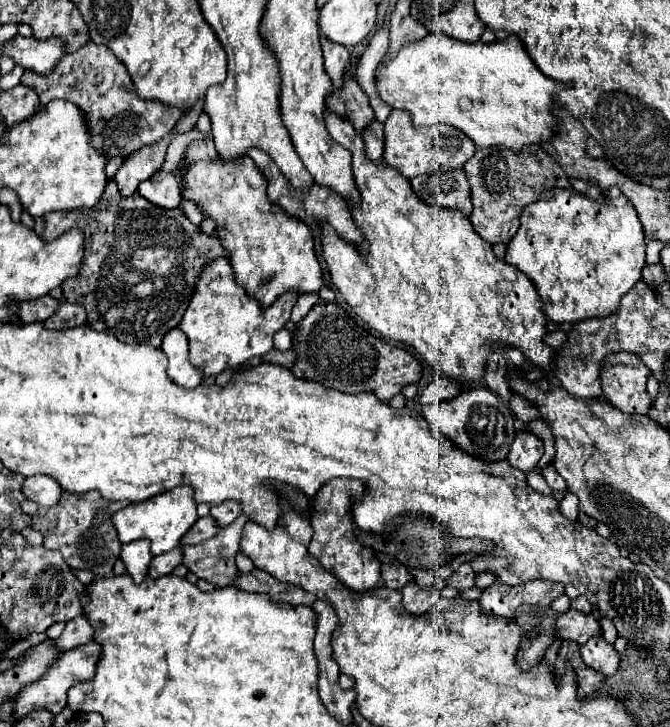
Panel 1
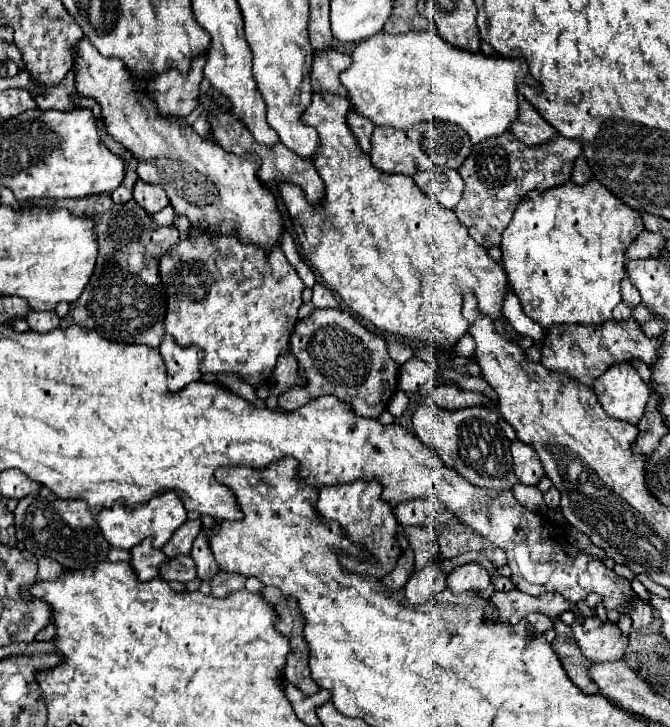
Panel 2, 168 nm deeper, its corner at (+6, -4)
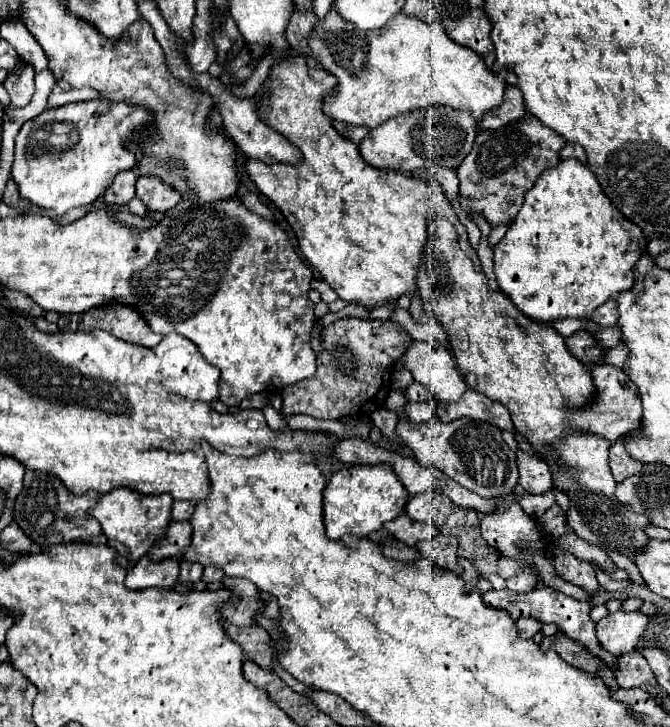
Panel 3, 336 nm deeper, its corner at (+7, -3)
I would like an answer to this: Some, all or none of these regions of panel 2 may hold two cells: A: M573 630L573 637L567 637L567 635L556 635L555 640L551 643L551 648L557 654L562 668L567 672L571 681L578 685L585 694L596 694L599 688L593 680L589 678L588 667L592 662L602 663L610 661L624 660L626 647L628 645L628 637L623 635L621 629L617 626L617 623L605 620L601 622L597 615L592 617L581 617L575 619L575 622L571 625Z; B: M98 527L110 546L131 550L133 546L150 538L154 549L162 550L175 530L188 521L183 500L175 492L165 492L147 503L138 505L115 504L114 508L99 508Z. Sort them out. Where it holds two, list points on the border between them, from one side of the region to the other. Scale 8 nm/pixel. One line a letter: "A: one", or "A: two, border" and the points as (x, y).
A: two, border (573, 636), (580, 651), (591, 662)
B: one

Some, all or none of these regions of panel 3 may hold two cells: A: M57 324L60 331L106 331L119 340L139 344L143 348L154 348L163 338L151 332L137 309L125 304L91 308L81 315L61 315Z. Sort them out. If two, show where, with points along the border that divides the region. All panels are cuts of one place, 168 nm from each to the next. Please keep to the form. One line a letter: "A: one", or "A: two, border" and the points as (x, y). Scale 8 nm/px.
A: one

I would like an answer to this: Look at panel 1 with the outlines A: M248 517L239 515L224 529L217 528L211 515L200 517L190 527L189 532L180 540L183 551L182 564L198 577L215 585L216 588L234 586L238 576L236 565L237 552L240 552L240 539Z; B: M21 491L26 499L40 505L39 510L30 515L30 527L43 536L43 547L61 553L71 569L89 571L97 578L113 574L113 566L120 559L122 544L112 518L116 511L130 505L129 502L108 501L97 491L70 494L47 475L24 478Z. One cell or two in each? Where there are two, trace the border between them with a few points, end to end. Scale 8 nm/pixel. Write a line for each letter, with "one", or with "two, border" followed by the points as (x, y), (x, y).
A: two, border (220, 529), (216, 535), (211, 536), (202, 543), (180, 546)
B: two, border (65, 491), (51, 506), (40, 506)

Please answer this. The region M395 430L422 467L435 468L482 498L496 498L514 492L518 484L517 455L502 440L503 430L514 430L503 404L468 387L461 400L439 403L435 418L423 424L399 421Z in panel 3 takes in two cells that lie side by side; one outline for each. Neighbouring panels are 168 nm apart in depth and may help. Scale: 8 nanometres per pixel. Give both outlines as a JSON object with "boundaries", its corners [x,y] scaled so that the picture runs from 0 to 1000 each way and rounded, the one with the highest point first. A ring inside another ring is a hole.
{"boundaries":[[[[699,532],[688,550],[670,556],[655,554],[649,564],[649,574],[660,582],[676,580],[688,575],[733,580],[739,589],[751,591],[767,591],[764,576],[751,556],[734,552],[733,547],[721,545],[713,536]]],[[[649,574],[631,583],[596,579],[590,591],[630,642],[649,644],[712,682],[740,685],[767,677],[773,666],[772,626],[733,580],[688,575],[660,582]]]]}

